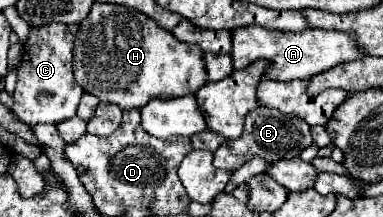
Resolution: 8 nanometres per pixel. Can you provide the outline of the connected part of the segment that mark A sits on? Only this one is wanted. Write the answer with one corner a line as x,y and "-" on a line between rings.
234,28
232,34
232,62
234,62
234,68
240,70
240,68
246,68
250,62
258,60
258,58
264,58
270,62
270,68
266,68
264,76
266,78
272,78
272,80
308,80
310,76
318,74
318,72
324,72
336,64
342,64
342,62
350,62
350,60
356,60
356,58
362,58
358,56
358,48
354,48
354,44
350,44
350,38
346,34
340,34
340,32
332,32
332,30
302,30
302,32
272,32
272,30
266,30
266,28

